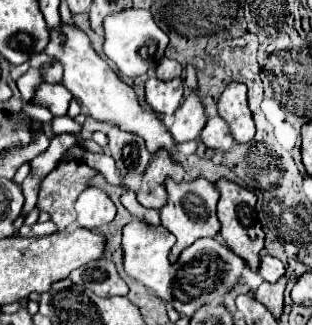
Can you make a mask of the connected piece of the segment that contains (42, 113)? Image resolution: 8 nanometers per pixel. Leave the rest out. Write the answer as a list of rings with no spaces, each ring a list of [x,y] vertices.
[[[26,104],[23,107],[23,112],[26,113],[30,118],[35,119],[37,121],[43,122],[43,123],[51,123],[51,120],[53,118],[53,115],[49,111],[49,109],[42,107],[42,106],[36,106],[32,104]]]

